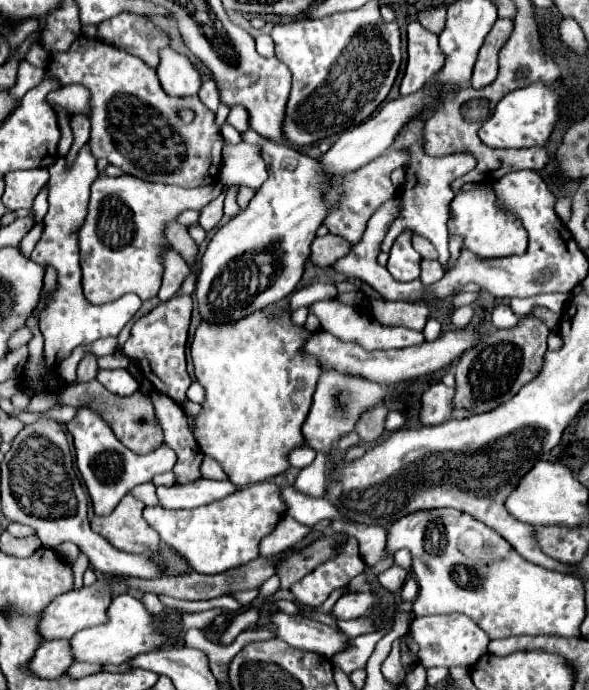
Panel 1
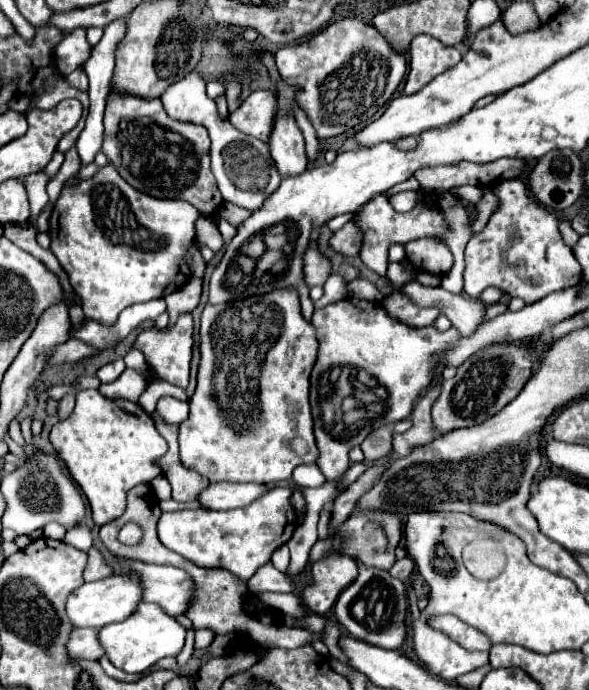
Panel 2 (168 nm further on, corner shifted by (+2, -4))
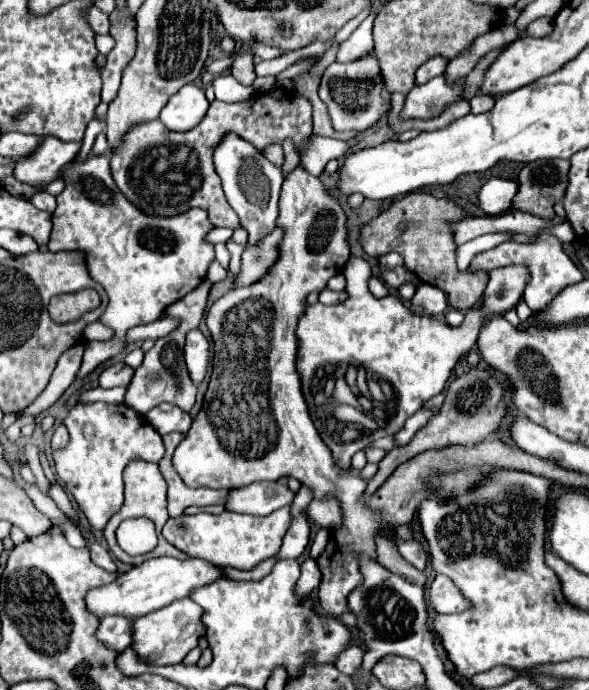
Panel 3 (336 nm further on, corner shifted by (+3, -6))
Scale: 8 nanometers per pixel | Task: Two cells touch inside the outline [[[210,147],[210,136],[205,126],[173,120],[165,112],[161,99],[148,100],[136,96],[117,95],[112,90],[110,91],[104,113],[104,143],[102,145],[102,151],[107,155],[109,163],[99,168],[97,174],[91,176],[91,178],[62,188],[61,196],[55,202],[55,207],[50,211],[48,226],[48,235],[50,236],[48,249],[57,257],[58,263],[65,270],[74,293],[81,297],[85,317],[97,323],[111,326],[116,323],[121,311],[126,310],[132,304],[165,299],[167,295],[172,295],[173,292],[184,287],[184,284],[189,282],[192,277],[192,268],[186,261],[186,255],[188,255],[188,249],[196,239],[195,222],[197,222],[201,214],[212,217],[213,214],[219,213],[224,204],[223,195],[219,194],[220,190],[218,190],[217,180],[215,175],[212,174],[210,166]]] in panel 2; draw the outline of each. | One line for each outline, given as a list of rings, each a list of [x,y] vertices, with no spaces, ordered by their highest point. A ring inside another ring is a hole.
[[[112,90],[110,91],[104,113],[104,143],[102,145],[102,151],[107,155],[108,162],[115,166],[121,178],[126,180],[126,182],[128,182],[130,186],[133,186],[135,190],[138,190],[138,192],[155,198],[186,200],[186,202],[197,207],[203,216],[212,217],[213,214],[219,213],[219,210],[223,207],[224,199],[223,195],[219,194],[220,190],[218,190],[217,180],[215,179],[215,175],[212,174],[210,166],[210,147],[210,136],[205,126],[193,124],[192,122],[178,122],[178,120],[173,120],[173,118],[165,112],[161,99],[148,100],[136,96],[117,95],[117,93],[113,93]]]
[[[110,163],[99,168],[97,174],[91,176],[91,178],[81,180],[75,185],[66,185],[62,189],[61,196],[59,196],[57,202],[54,204],[55,207],[50,211],[48,226],[50,246],[48,246],[48,249],[57,257],[58,263],[61,264],[61,267],[65,270],[66,276],[69,277],[70,287],[72,287],[74,293],[81,297],[85,317],[97,323],[111,326],[116,323],[118,316],[121,315],[121,311],[126,310],[126,308],[132,304],[165,299],[167,295],[172,295],[173,292],[184,287],[184,284],[189,282],[192,277],[192,268],[188,261],[186,261],[186,255],[188,255],[189,247],[195,242],[195,222],[197,222],[199,216],[201,216],[201,213],[193,204],[186,202],[186,200],[162,199],[142,194],[142,192],[138,192],[138,190],[130,186],[126,180],[121,178],[115,166]]]

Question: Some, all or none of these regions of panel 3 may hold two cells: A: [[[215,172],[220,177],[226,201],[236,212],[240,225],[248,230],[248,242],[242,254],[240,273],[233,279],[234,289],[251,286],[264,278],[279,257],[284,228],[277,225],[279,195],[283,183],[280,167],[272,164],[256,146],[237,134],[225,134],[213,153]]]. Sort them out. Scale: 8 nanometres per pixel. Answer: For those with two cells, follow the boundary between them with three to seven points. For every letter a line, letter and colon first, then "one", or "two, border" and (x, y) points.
A: two, border (276, 224), (256, 244), (248, 242)

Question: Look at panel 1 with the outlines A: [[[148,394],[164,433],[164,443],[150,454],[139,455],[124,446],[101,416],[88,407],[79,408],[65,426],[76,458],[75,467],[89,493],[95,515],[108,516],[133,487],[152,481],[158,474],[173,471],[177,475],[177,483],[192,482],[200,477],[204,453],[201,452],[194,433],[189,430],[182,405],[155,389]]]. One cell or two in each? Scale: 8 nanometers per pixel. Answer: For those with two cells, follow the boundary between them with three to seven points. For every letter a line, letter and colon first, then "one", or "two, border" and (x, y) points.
A: two, border (163, 443), (174, 452), (175, 463), (172, 468), (173, 470)

